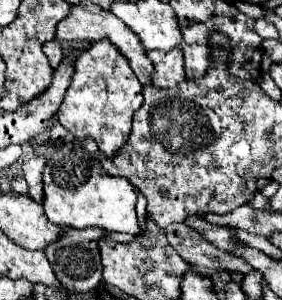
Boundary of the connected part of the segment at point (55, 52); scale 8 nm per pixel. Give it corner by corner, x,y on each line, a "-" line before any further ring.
56,40
44,42
44,44
42,44
42,52
48,56
50,66
52,66
52,68
58,68
58,64
62,62
62,48
60,48
60,42
56,42

